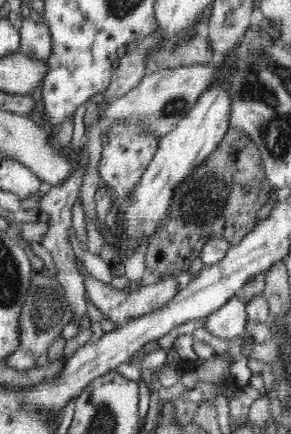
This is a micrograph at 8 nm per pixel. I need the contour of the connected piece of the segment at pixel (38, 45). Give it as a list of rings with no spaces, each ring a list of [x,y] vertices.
[[[24,16],[19,30],[21,52],[24,56],[47,64],[52,52],[52,35],[46,22],[37,22]]]

